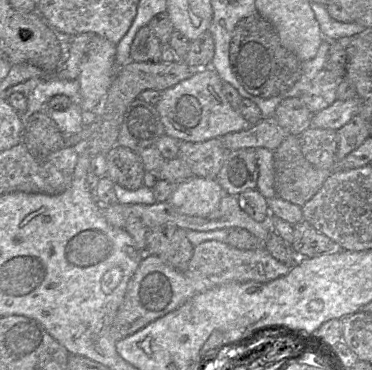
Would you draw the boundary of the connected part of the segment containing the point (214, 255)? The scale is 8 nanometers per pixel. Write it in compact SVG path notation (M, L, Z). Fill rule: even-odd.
M220 241L195 246L188 268L178 271L155 255L143 255L131 277L116 317L116 340L125 338L174 311L195 295L230 282L270 282L289 273L293 265L274 259L265 249L240 250Z

